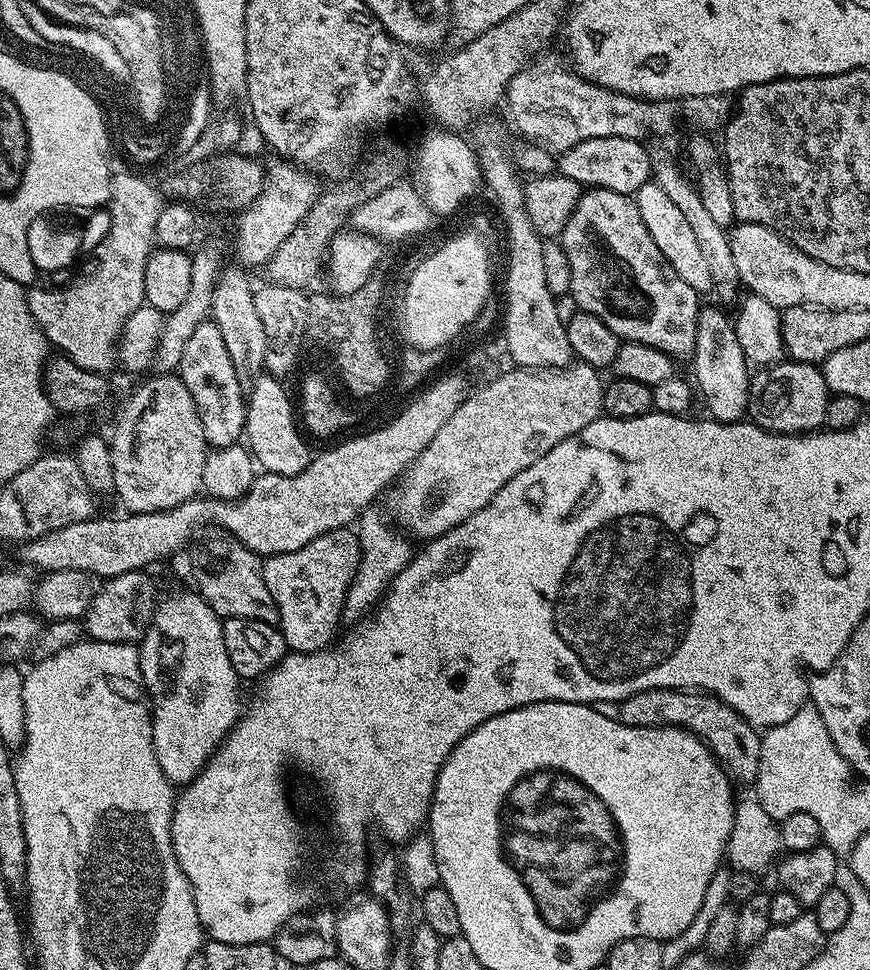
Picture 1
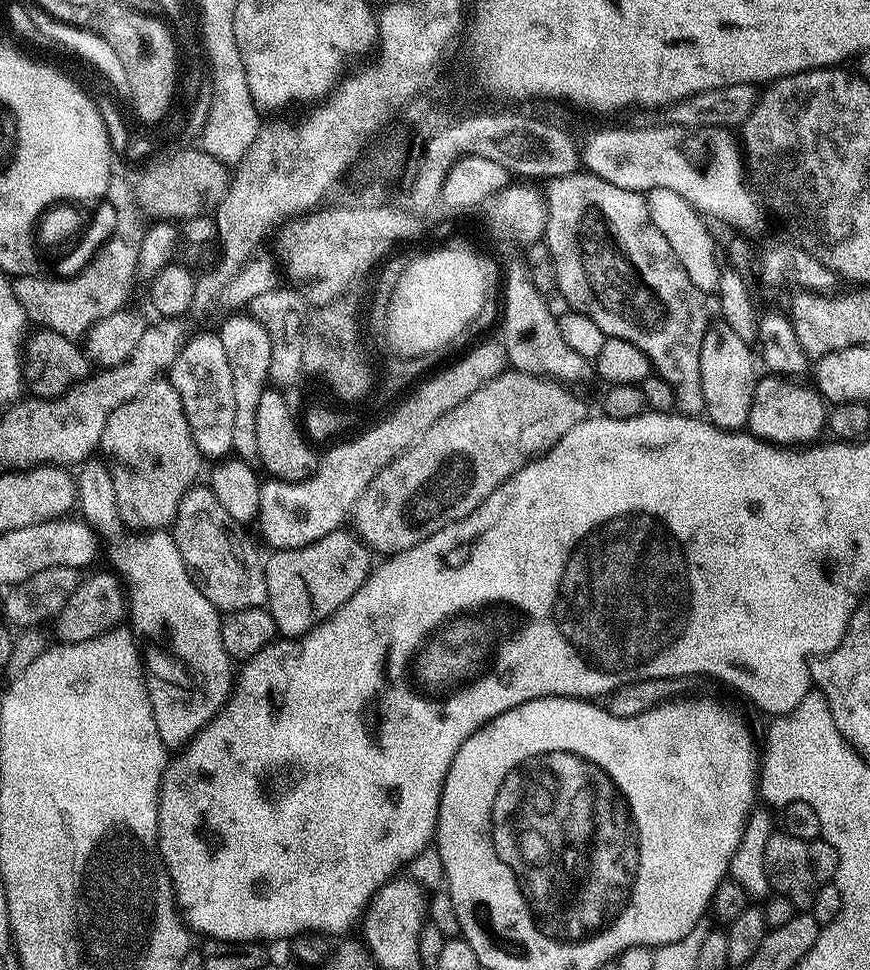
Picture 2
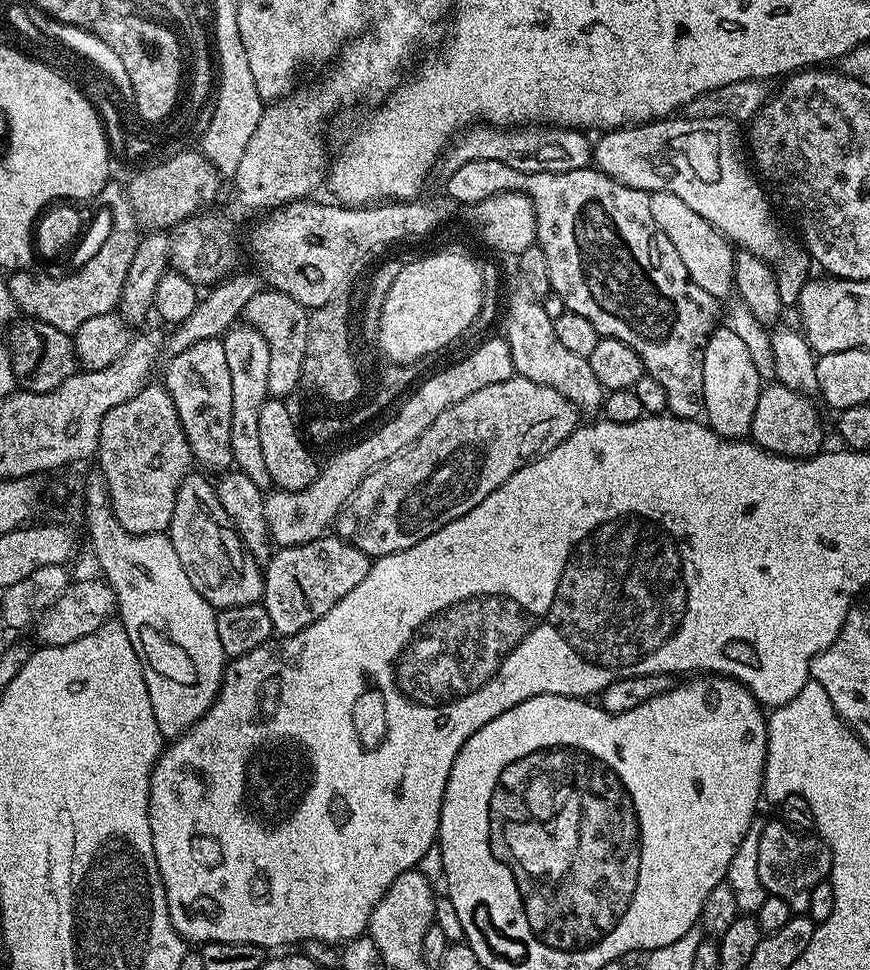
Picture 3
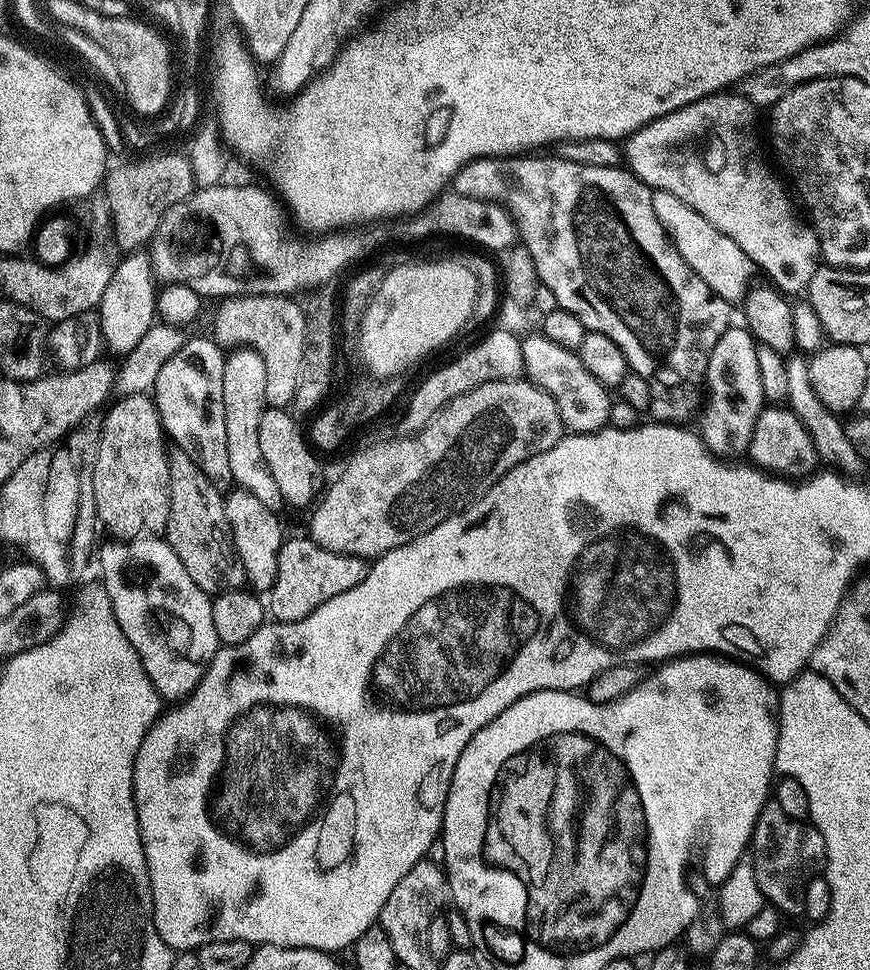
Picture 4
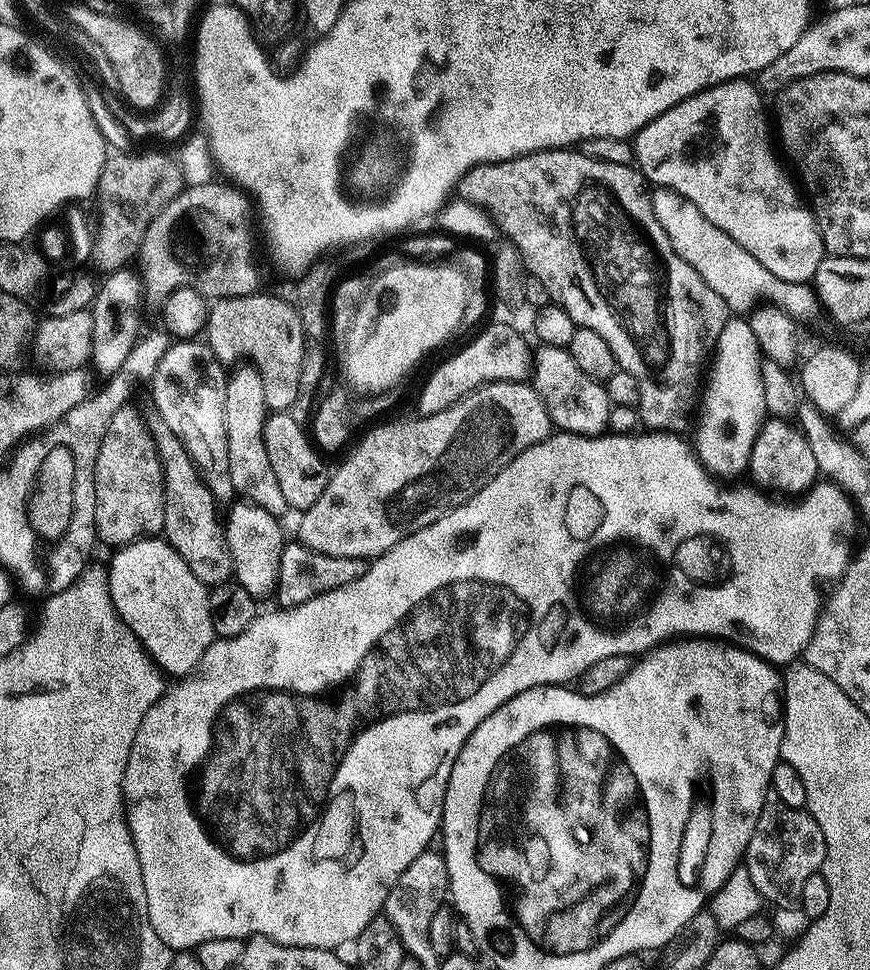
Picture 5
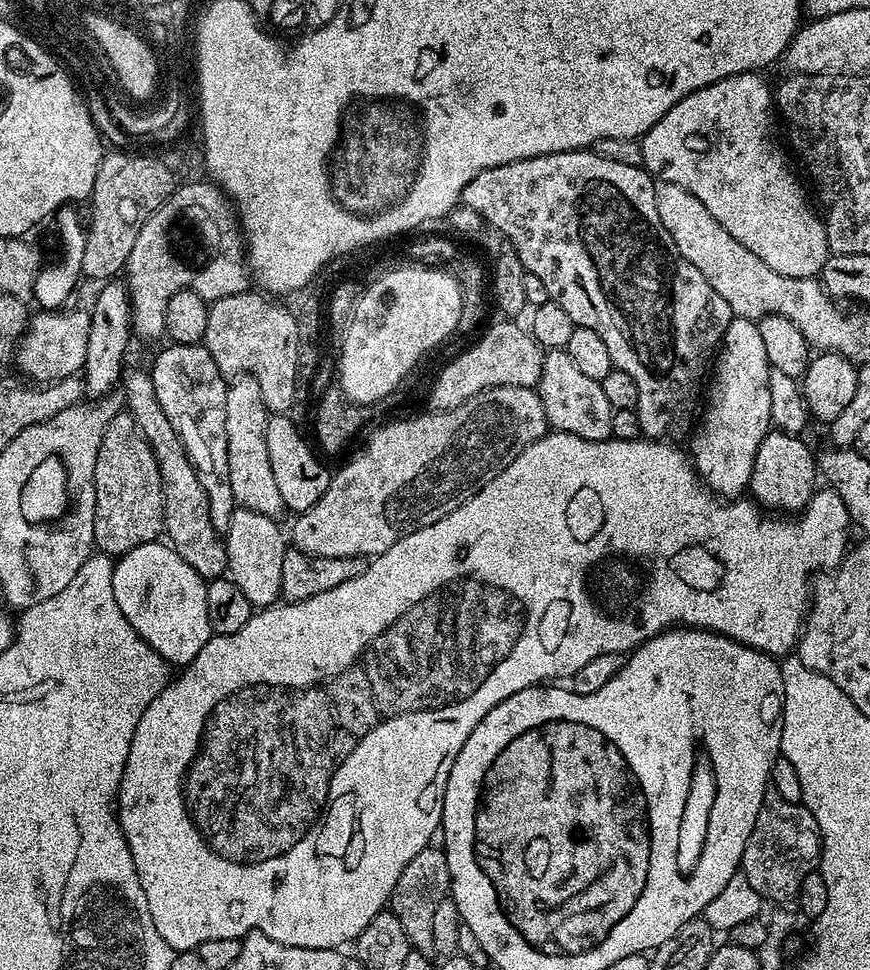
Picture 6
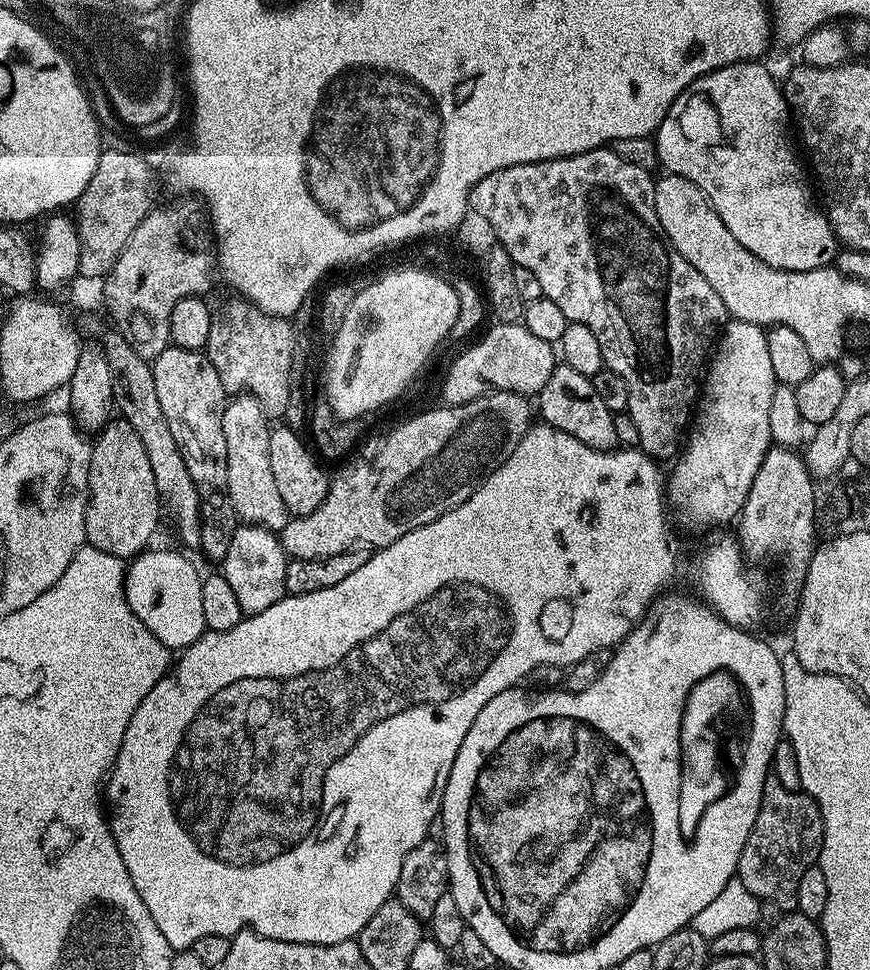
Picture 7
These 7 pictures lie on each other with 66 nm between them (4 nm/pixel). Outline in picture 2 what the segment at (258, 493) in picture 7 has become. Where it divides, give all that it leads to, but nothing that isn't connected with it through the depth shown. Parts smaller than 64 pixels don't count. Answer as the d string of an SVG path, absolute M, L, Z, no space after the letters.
M228 314L218 327L226 362L230 362L230 375L234 382L234 442L232 452L241 460L255 461L258 457L258 430L256 415L258 401L270 380L270 334L251 314Z

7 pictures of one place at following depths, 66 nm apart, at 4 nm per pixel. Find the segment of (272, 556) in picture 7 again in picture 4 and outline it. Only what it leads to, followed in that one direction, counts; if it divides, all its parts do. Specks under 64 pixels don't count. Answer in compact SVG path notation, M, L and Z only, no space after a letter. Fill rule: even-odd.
M233 487L224 497L226 518L230 522L230 530L234 538L236 556L244 567L245 581L257 593L267 594L272 591L274 578L278 572L278 554L284 545L286 533L280 529L280 520L273 509L262 506L254 494L244 488ZM253 584L253 585L252 585Z

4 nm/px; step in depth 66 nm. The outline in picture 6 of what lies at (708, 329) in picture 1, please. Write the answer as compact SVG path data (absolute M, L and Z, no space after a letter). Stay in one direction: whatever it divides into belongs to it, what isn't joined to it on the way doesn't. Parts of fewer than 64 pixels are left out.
M733 318L724 331L724 339L714 360L714 372L715 368L712 401L705 412L703 409L702 419L691 437L690 459L697 477L717 497L736 498L743 493L740 491L748 488L758 446L770 431L772 422L768 385L770 369L766 349L762 347L762 336L758 334L757 321Z

